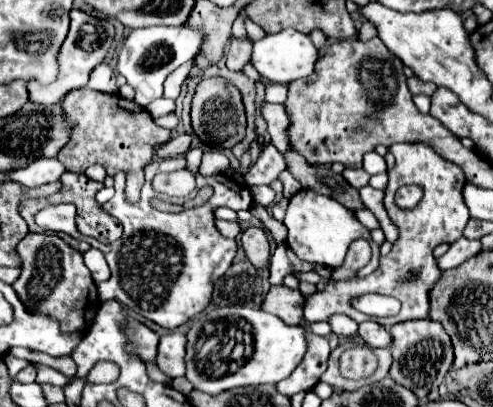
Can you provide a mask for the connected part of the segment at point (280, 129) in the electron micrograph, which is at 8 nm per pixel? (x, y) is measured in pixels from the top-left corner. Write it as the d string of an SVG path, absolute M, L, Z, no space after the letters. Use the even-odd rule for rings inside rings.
M263 103L263 117L267 119L269 125L269 135L273 145L277 147L280 153L285 153L285 149L289 147L289 115L285 111L283 105L271 105L271 103Z

